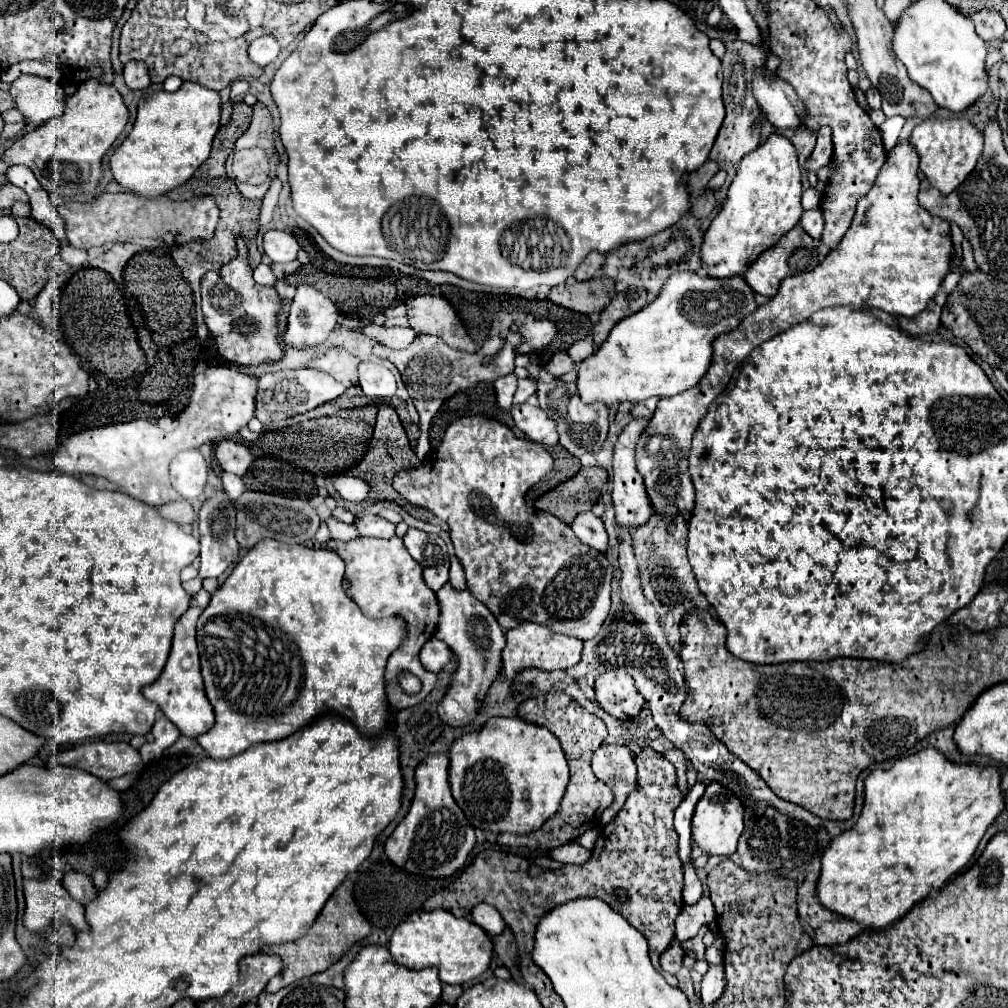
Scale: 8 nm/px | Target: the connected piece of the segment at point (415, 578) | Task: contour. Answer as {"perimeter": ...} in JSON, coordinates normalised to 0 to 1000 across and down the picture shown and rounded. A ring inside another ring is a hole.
{"perimeter":[[[391,532],[387,536],[375,536],[375,534],[351,534],[347,538],[335,538],[335,536],[325,536],[323,538],[325,546],[331,546],[341,558],[343,558],[343,569],[341,573],[347,577],[343,589],[357,601],[357,605],[367,611],[367,613],[381,613],[381,611],[399,611],[405,619],[405,633],[403,637],[387,649],[385,659],[383,659],[383,688],[387,698],[393,704],[407,702],[415,696],[421,694],[423,688],[433,679],[433,669],[421,665],[415,657],[415,647],[425,637],[435,621],[435,595],[433,589],[423,581],[419,573],[419,562],[405,550],[403,542],[399,540],[399,534]],[[399,665],[405,665],[413,669],[419,677],[419,685],[411,690],[405,690],[399,687],[395,679],[395,669]]]}

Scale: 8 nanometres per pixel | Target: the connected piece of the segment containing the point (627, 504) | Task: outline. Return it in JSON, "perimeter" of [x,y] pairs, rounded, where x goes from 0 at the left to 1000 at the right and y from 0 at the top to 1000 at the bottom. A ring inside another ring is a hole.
{"perimeter":[[[629,415],[613,433],[611,442],[609,442],[609,486],[607,486],[607,496],[611,504],[611,518],[621,522],[621,524],[631,524],[637,522],[643,512],[649,508],[647,500],[643,498],[643,490],[639,486],[639,474],[635,474],[635,468],[631,466],[631,438],[637,431],[637,427],[643,423],[643,415]]]}

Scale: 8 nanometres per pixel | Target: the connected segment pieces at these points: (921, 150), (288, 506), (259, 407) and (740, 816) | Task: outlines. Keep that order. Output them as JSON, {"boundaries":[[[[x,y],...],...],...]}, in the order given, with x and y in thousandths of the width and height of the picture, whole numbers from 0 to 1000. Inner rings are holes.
{"boundaries":[[[[919,117],[913,125],[905,129],[901,139],[913,155],[913,169],[917,171],[921,181],[933,188],[933,192],[942,192],[958,179],[958,175],[966,169],[976,145],[974,133],[962,121],[948,117],[946,119]]],[[[244,486],[236,496],[232,496],[232,502],[236,514],[234,536],[240,544],[250,544],[262,534],[272,534],[282,540],[304,540],[306,536],[312,534],[317,522],[317,514],[313,506],[306,500],[306,496],[282,494],[276,490],[266,490],[256,486]]],[[[296,365],[296,367],[280,367],[272,371],[256,373],[256,389],[254,389],[254,415],[258,419],[272,419],[302,411],[312,407],[313,403],[327,399],[339,391],[339,381],[327,371],[312,365]]],[[[704,776],[700,780],[698,790],[690,798],[690,806],[687,812],[687,831],[694,839],[696,845],[708,847],[708,849],[726,849],[730,845],[732,831],[738,823],[738,800],[736,794],[726,788],[724,784],[718,784],[712,776]]]]}

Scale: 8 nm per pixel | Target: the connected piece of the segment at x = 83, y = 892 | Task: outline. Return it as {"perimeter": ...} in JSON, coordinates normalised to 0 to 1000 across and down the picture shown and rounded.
{"perimeter":[[[65,865],[63,867],[63,879],[69,885],[69,889],[73,893],[77,893],[79,897],[85,897],[87,893],[91,893],[95,889],[95,881],[93,881],[91,869],[87,869],[87,867]]]}

